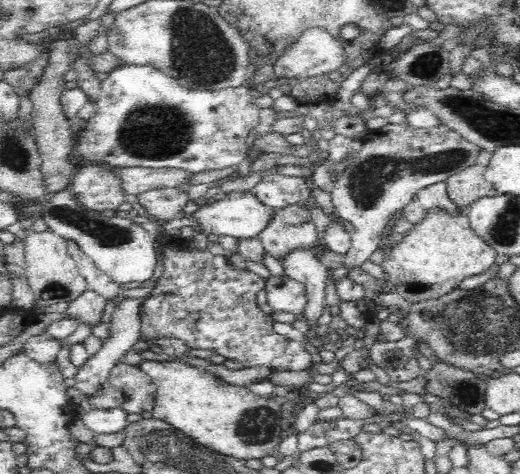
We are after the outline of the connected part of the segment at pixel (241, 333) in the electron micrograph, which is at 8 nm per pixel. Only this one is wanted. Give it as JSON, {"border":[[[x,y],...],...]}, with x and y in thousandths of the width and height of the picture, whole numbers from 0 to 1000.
{"border":[[[319,523],[313,544],[313,578],[300,593],[290,622],[273,646],[273,696],[267,717],[302,726],[312,715],[342,715],[362,738],[408,738],[438,759],[456,759],[473,776],[512,772],[523,783],[592,781],[600,764],[600,747],[581,724],[560,717],[525,696],[525,671],[500,654],[492,620],[508,603],[508,586],[479,568],[460,570],[438,553],[438,540],[415,540],[402,530],[350,532],[346,523]]]}

